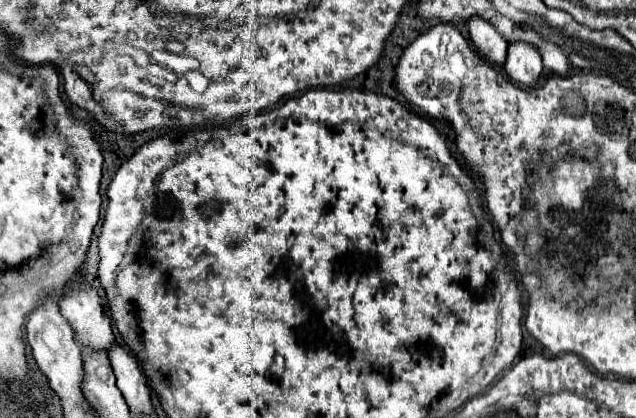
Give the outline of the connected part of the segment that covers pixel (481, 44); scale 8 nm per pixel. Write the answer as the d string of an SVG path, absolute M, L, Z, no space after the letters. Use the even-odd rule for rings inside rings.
M477 16L469 18L467 26L469 26L469 36L471 36L473 44L477 46L477 50L487 60L491 60L495 64L503 64L505 50L507 50L505 38L493 26L489 26L489 22L485 18L477 18Z

